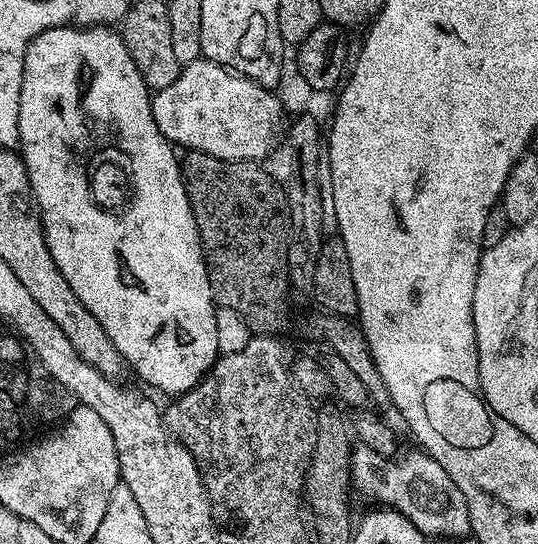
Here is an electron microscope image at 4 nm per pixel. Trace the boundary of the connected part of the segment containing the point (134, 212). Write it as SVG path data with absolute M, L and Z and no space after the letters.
M62 26L60 28L48 28L34 35L33 41L27 46L25 57L23 58L23 86L19 90L19 155L21 159L25 161L27 178L31 182L31 190L33 191L33 201L37 203L37 210L41 217L41 225L45 228L47 250L51 250L51 258L55 258L55 266L61 271L63 278L67 278L67 286L71 286L71 290L75 290L75 298L79 298L79 302L83 302L83 306L87 306L87 310L91 310L91 314L95 314L95 322L99 322L99 326L103 326L107 338L111 338L115 350L119 350L122 361L124 361L128 367L129 364L133 367L134 374L137 375L143 383L150 384L151 387L158 388L161 392L166 392L169 398L176 398L180 396L182 392L194 388L196 384L205 377L205 373L213 367L213 363L217 361L219 355L217 343L215 342L215 314L217 313L217 308L215 307L211 282L207 274L205 255L201 253L201 239L197 233L195 218L191 214L191 206L187 198L185 183L181 177L179 156L178 153L175 154L173 152L176 152L174 145L170 144L168 138L161 133L159 126L155 126L151 90L143 82L143 74L139 74L139 70L127 50L125 40L121 37L120 31L114 30L109 26Z

